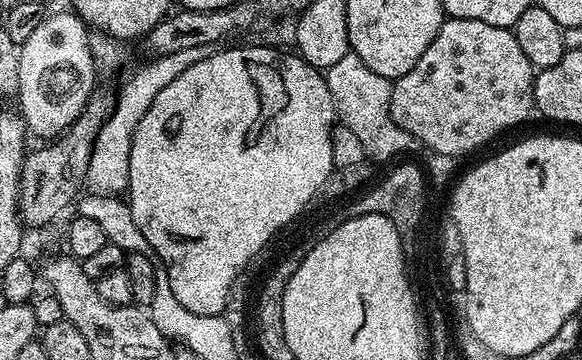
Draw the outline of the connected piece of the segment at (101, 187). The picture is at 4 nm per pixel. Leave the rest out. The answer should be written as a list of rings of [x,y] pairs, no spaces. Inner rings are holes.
[[[209,48],[181,49],[178,53],[169,55],[156,55],[149,63],[144,63],[124,84],[118,88],[116,103],[113,106],[110,117],[102,125],[97,140],[94,141],[93,155],[90,157],[90,167],[86,187],[94,195],[123,196],[128,190],[128,178],[130,177],[130,149],[132,148],[132,134],[134,129],[146,117],[146,109],[154,105],[158,93],[174,81],[174,77],[182,77],[185,69],[190,69],[194,61],[202,61],[210,54]]]

